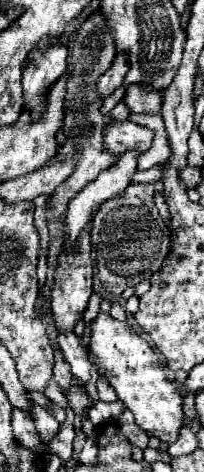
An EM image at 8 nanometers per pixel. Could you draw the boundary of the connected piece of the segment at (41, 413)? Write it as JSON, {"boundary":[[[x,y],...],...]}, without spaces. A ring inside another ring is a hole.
{"boundary":[[[34,404],[34,422],[36,422],[36,430],[40,432],[42,442],[50,442],[58,432],[60,432],[60,422],[56,422],[42,406]]]}

